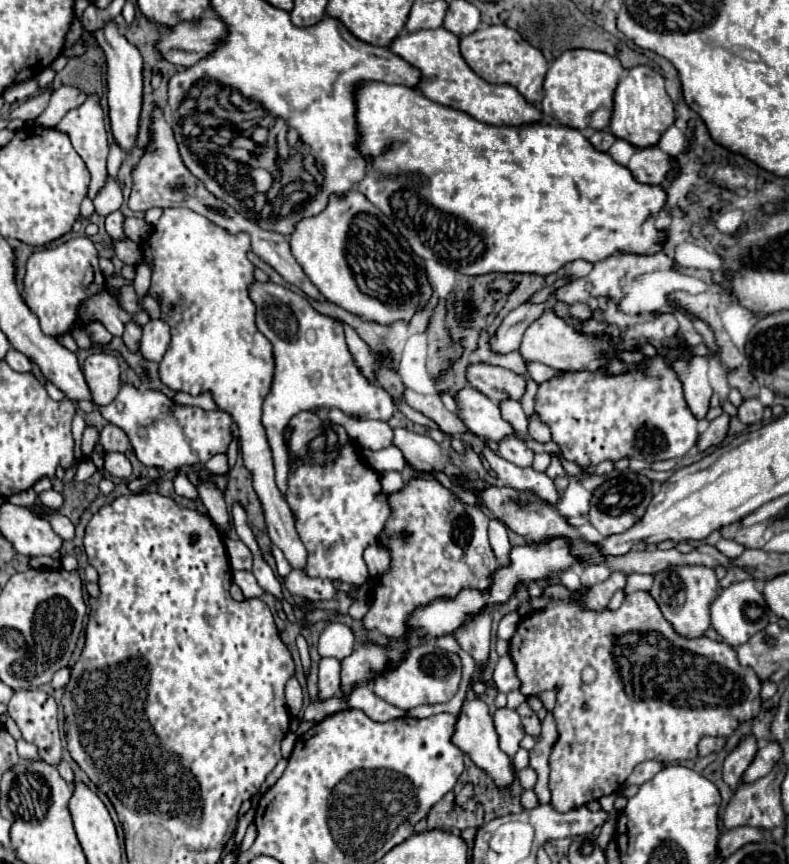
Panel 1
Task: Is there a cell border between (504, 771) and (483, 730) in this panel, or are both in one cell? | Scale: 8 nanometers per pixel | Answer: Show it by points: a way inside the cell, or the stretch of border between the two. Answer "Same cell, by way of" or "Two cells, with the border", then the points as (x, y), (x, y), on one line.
Same cell, by way of (492, 767)

